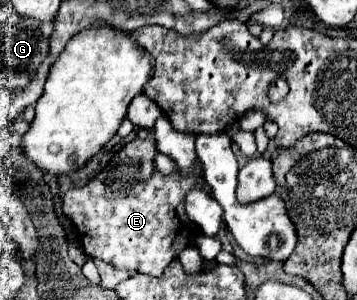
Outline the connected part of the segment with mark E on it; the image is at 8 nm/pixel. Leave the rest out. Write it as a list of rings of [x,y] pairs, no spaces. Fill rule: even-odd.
[[[148,131],[146,139],[134,139],[128,145],[124,145],[118,153],[112,155],[108,165],[84,187],[72,187],[64,193],[64,213],[72,219],[74,225],[84,225],[84,231],[80,233],[80,243],[84,247],[84,253],[94,259],[102,259],[116,269],[124,269],[130,273],[150,273],[150,277],[160,277],[164,267],[176,259],[176,255],[186,249],[188,245],[196,245],[198,227],[194,221],[188,219],[184,205],[186,205],[186,191],[200,187],[210,195],[210,189],[206,189],[206,181],[202,181],[202,163],[196,161],[194,169],[188,175],[172,173],[162,175],[154,167],[154,157],[158,155],[158,149],[154,149],[154,131]]]

